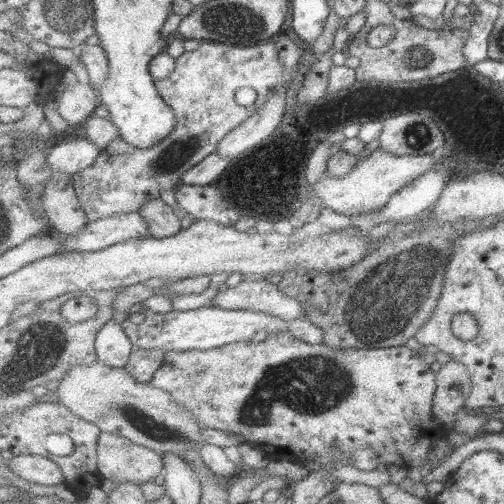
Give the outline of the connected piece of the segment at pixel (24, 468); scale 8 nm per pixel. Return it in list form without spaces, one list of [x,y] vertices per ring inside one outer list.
[[[14,455],[8,462],[10,470],[29,483],[44,486],[65,484],[65,473],[54,460],[41,455]]]

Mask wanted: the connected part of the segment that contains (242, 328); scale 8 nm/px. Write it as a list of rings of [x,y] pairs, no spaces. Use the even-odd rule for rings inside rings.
[[[208,304],[193,310],[175,311],[167,313],[155,313],[149,308],[143,310],[144,321],[133,324],[133,320],[121,318],[120,321],[125,332],[132,339],[135,348],[145,350],[211,350],[223,345],[229,345],[239,341],[249,341],[255,336],[259,328],[264,328],[267,336],[275,333],[291,333],[298,339],[314,345],[323,342],[325,331],[316,323],[306,320],[283,320],[272,314],[257,312],[255,310],[225,310],[217,306],[209,307]]]

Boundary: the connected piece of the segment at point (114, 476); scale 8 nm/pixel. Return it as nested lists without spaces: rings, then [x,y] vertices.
[[[102,432],[98,443],[98,470],[105,479],[142,486],[164,474],[165,458],[156,450],[109,432]]]

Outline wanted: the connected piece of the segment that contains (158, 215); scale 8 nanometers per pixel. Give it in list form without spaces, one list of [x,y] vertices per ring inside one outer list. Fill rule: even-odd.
[[[161,198],[144,202],[138,210],[148,222],[151,236],[155,238],[174,237],[181,232],[181,217],[176,209],[165,204]]]

